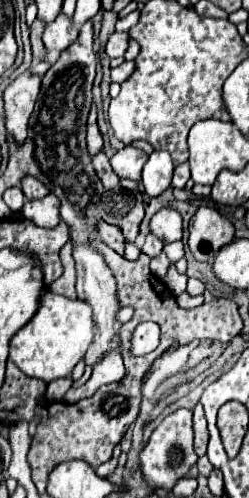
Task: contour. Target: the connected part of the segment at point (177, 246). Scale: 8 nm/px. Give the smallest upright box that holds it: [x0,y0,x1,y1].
[163,241,183,263]

